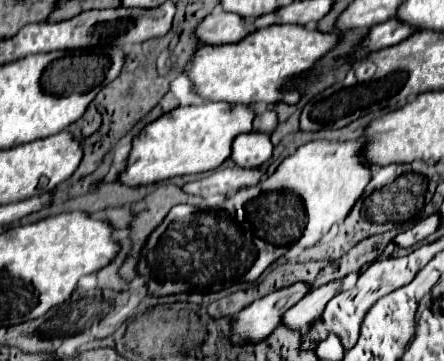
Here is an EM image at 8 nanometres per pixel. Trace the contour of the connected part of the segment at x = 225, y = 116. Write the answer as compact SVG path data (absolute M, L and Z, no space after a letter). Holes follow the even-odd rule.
M203 102L195 106L179 106L155 122L147 124L143 132L139 132L127 154L127 162L123 172L119 174L119 184L129 188L139 188L147 184L155 184L173 176L197 174L215 170L221 166L225 158L231 154L231 142L237 134L251 132L255 112L243 104L229 104L229 102ZM183 172L183 174L171 174Z

